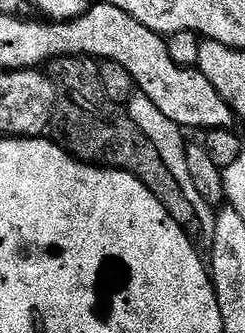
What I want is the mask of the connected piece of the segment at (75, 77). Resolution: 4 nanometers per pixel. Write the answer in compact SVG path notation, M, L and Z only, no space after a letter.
M64 55L61 59L54 59L48 64L47 74L57 90L57 104L53 110L51 124L53 142L58 143L65 150L66 155L79 159L82 163L131 173L131 177L143 181L143 185L147 185L147 189L155 193L155 201L159 201L159 205L167 209L167 213L177 224L186 229L192 228L191 225L197 223L195 210L192 209L187 198L183 197L183 192L179 189L178 182L171 177L167 165L163 165L163 157L159 157L159 149L155 149L155 145L151 145L151 141L143 137L143 129L139 129L139 125L131 121L128 110L124 106L111 102L107 93L103 93L98 60L80 55Z

